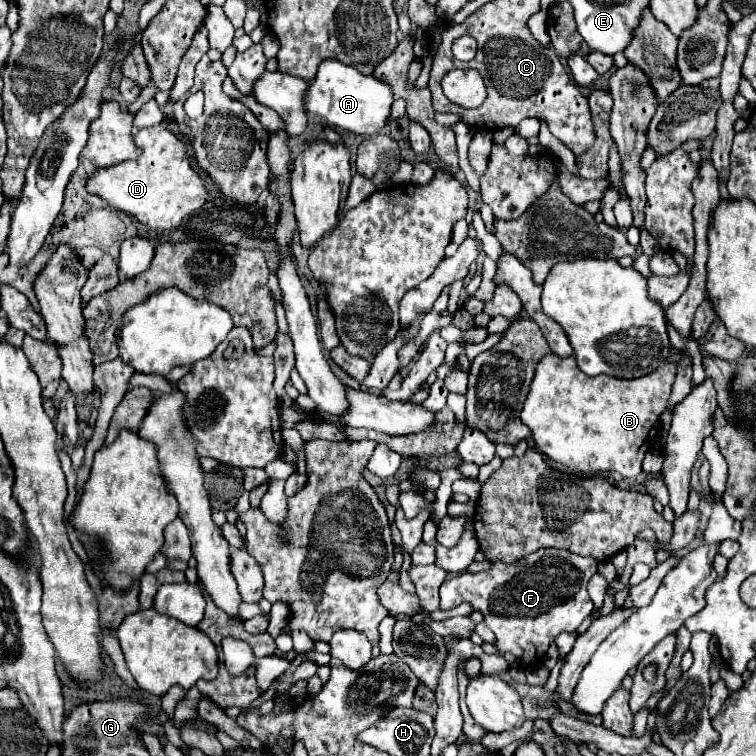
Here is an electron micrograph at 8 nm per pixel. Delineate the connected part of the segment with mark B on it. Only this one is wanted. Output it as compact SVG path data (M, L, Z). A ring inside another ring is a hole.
M546 355L536 367L520 419L532 431L532 439L540 453L550 461L584 475L604 475L616 471L622 477L638 477L642 473L642 459L658 437L660 415L670 399L674 375L674 367L662 365L658 371L640 379L616 379L610 375L588 377L578 369L574 357L560 359L556 355Z

